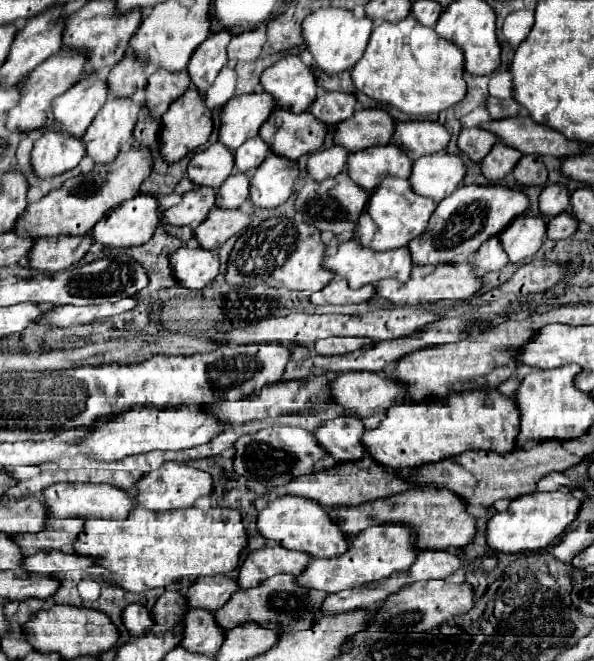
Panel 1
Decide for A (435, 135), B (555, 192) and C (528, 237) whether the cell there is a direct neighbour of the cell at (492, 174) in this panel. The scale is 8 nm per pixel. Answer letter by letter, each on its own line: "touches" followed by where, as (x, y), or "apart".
A: apart
B: apart
C: apart

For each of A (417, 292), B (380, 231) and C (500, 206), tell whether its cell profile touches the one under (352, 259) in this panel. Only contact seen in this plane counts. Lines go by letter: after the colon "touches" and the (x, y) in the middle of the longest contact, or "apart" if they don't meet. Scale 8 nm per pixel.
A: touches (395, 278)
B: touches (374, 249)
C: touches (409, 255)

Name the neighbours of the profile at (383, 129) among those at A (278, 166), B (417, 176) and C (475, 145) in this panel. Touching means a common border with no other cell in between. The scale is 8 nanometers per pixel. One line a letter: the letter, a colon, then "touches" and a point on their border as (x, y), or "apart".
A: apart
B: apart
C: apart

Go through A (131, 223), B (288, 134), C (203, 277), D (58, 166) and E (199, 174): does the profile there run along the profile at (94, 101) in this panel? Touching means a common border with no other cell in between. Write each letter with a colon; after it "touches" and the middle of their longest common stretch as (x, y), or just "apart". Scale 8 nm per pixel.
A: apart
B: apart
C: apart
D: touches (66, 133)
E: apart

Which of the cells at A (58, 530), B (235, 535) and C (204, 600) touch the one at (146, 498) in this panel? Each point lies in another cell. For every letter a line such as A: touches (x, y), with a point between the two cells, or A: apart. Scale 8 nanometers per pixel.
A: apart
B: touches (164, 510)
C: apart

